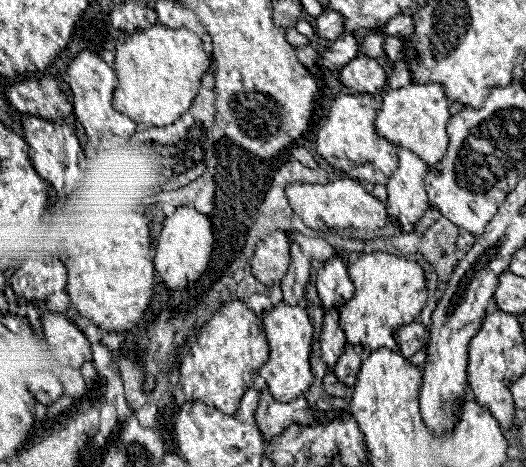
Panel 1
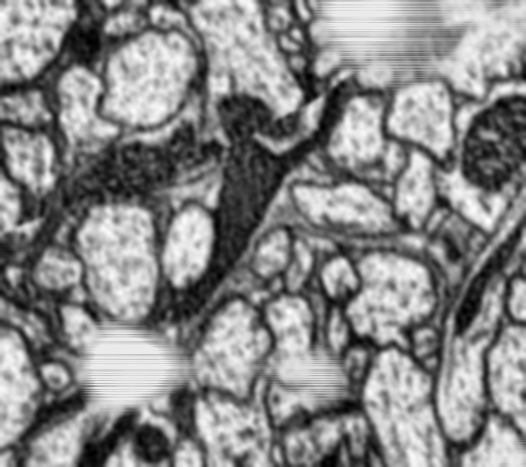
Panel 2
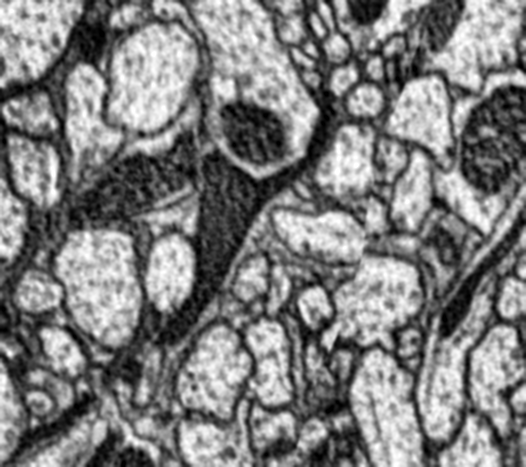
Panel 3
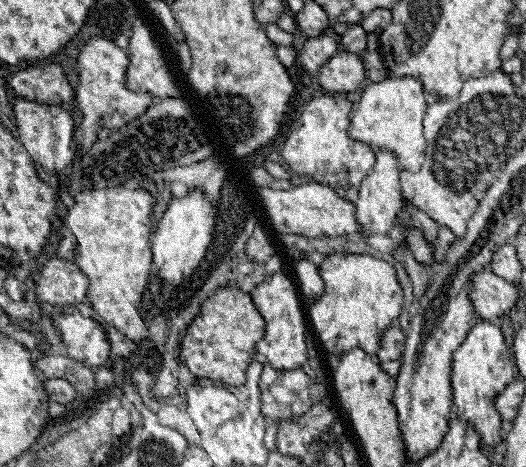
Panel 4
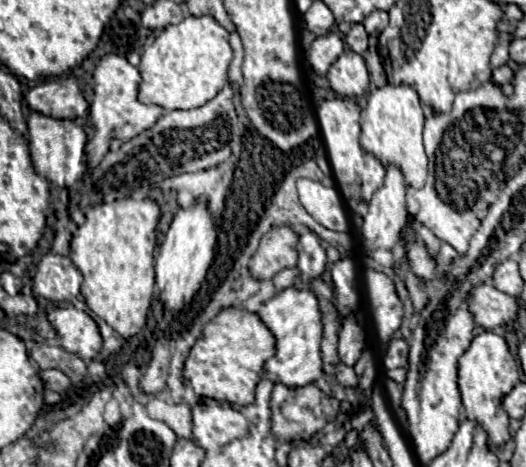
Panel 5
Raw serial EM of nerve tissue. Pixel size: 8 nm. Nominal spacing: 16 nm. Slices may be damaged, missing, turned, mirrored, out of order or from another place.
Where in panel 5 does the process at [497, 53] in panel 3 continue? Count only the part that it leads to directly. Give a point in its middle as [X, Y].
[443, 38]

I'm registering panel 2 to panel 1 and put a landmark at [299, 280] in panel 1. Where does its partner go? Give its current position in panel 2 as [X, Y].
[302, 271]

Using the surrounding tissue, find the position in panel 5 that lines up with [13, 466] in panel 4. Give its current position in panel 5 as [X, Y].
[8, 451]

